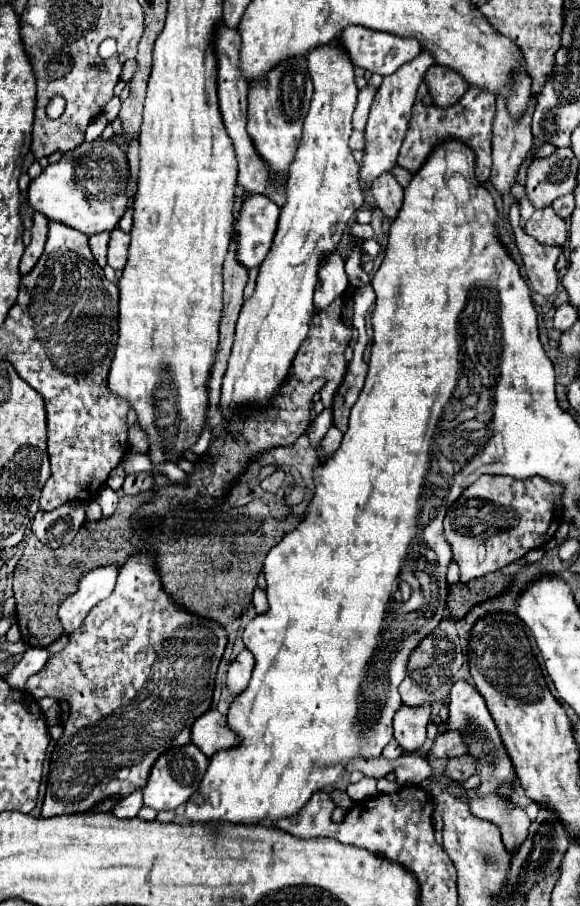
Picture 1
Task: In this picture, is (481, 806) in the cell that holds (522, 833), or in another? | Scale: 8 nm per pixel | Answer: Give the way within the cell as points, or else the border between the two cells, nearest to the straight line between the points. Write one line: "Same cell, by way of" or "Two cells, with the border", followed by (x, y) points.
Same cell, by way of (504, 814)

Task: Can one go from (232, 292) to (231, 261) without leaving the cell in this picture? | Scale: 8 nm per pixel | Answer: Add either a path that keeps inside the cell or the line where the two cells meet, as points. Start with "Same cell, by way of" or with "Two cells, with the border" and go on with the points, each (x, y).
Same cell, by way of (236, 277)

